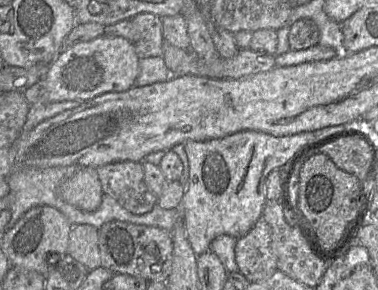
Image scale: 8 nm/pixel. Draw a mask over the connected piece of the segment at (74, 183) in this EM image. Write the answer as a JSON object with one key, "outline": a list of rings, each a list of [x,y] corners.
{"outline":[[[81,167],[59,188],[59,196],[67,203],[85,211],[99,208],[103,191],[94,167]]]}

